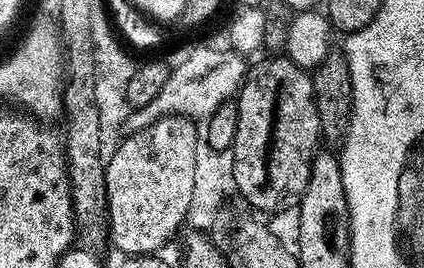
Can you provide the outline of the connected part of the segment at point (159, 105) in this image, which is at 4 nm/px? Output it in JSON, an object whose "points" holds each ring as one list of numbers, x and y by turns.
{"points":[[212,46,192,47,182,65,170,69,169,76,161,91,142,108,130,109,120,124,124,135,141,132,155,121,168,117,186,117,194,120,207,120,222,106,230,101,239,91,247,73,246,59,238,52]]}

